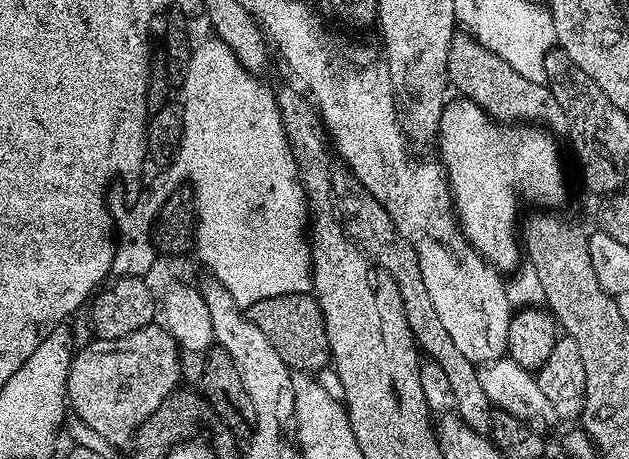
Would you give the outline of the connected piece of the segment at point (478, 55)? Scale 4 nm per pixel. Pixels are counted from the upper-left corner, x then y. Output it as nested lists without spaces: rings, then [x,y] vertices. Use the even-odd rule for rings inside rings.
[[[459,33],[451,41],[447,57],[447,77],[460,96],[473,100],[481,110],[499,121],[534,121],[555,133],[567,130],[567,118],[546,82],[534,83],[517,73],[501,57],[484,49],[470,34]]]

